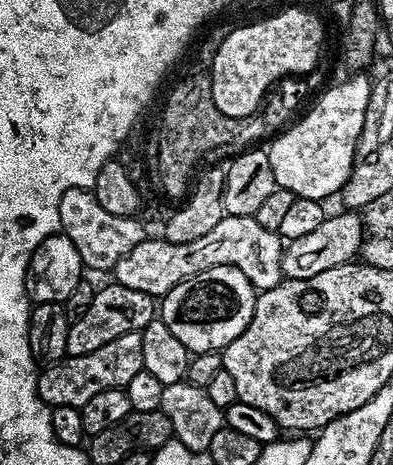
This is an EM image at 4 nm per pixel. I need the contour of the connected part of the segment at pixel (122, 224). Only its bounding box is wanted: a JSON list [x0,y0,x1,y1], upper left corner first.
[59,188,145,273]

